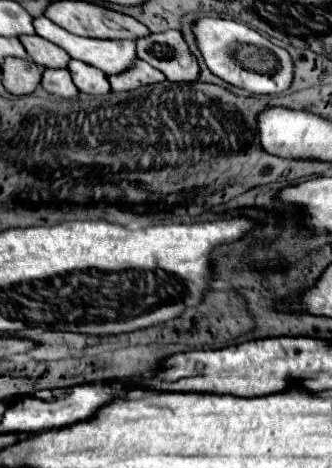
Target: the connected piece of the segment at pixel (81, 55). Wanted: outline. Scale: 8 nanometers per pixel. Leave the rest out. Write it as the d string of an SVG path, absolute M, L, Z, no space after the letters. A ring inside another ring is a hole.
M48 17L34 19L34 27L36 35L56 43L72 59L84 61L104 71L106 75L118 75L120 71L128 71L128 67L132 67L132 63L138 59L134 41L104 41L78 37L74 33L68 33L66 29L60 29L60 25L50 21Z

